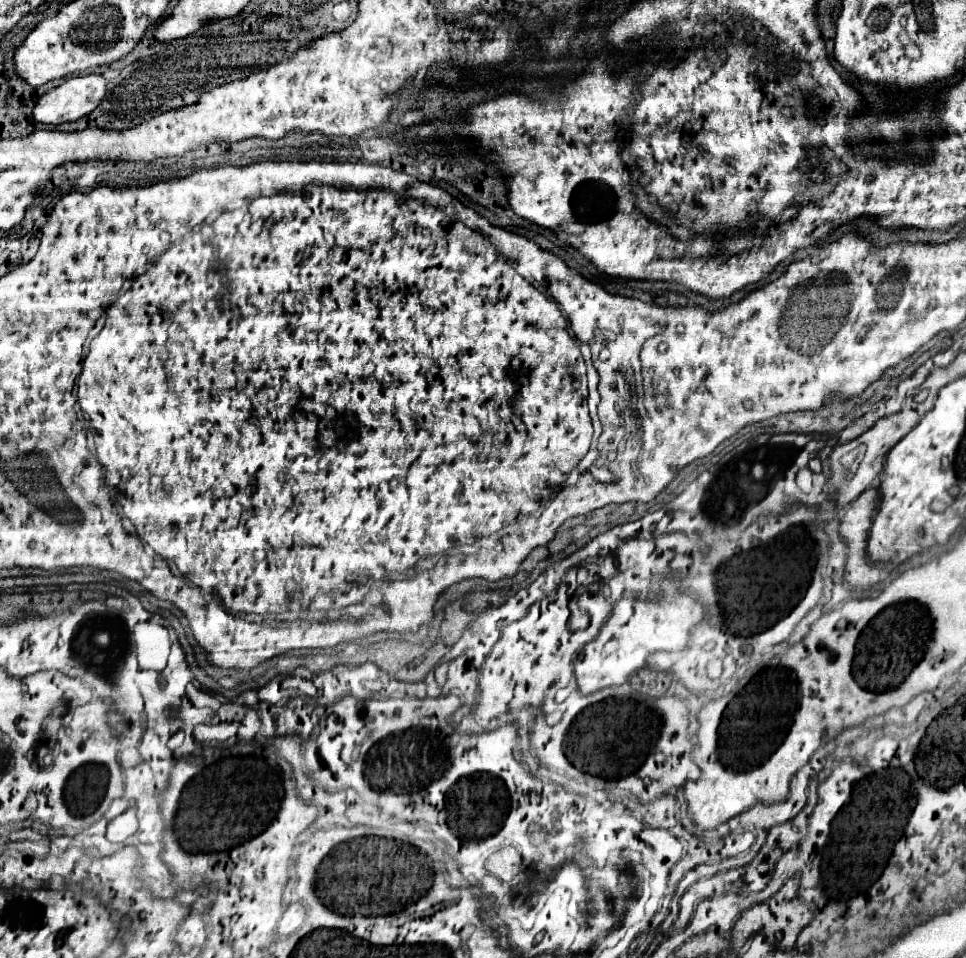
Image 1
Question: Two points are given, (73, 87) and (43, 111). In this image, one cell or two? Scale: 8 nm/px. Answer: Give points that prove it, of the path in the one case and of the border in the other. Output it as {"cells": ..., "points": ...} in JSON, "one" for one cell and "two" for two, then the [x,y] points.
{"cells":"one","points":[[60,103]]}

